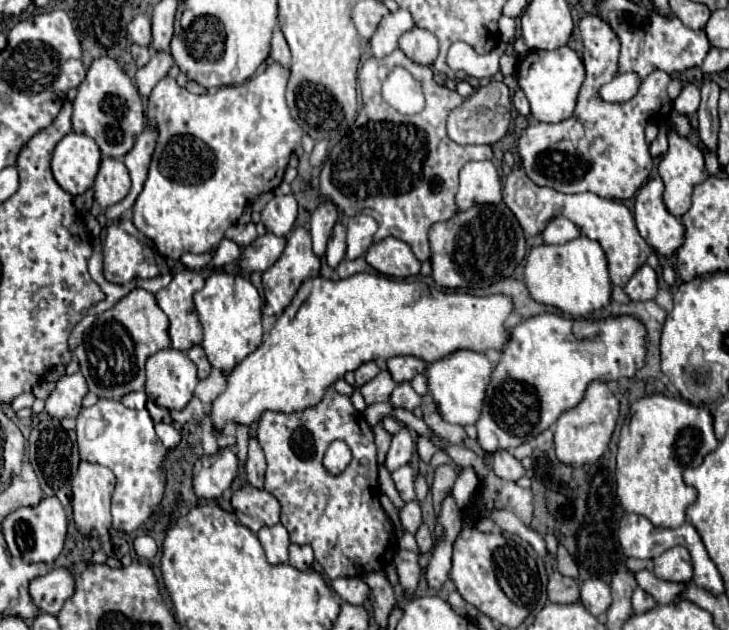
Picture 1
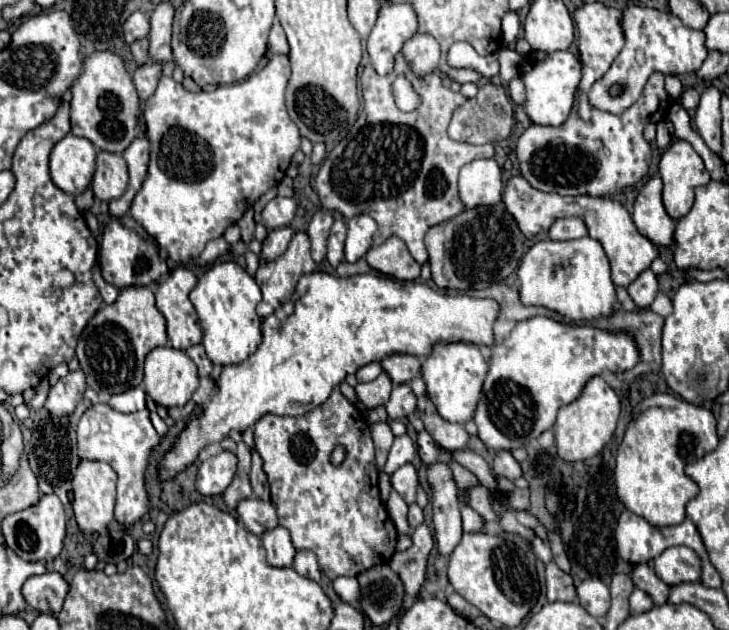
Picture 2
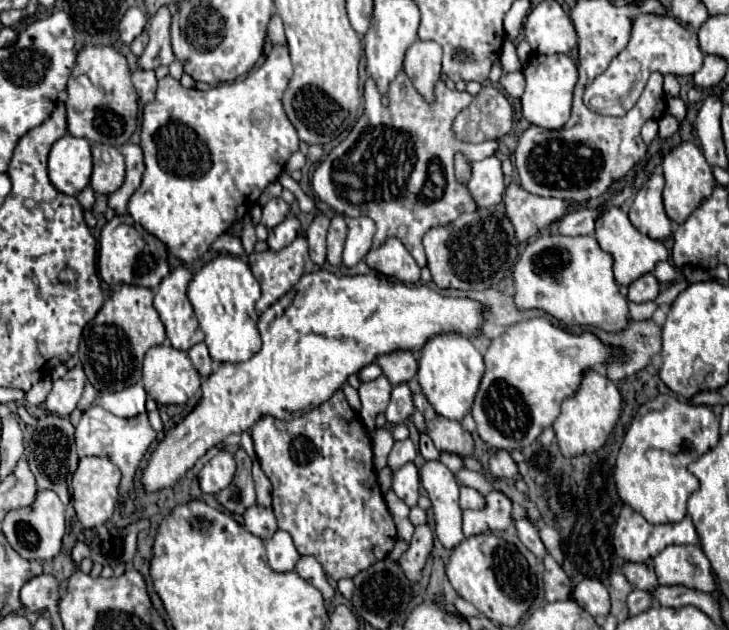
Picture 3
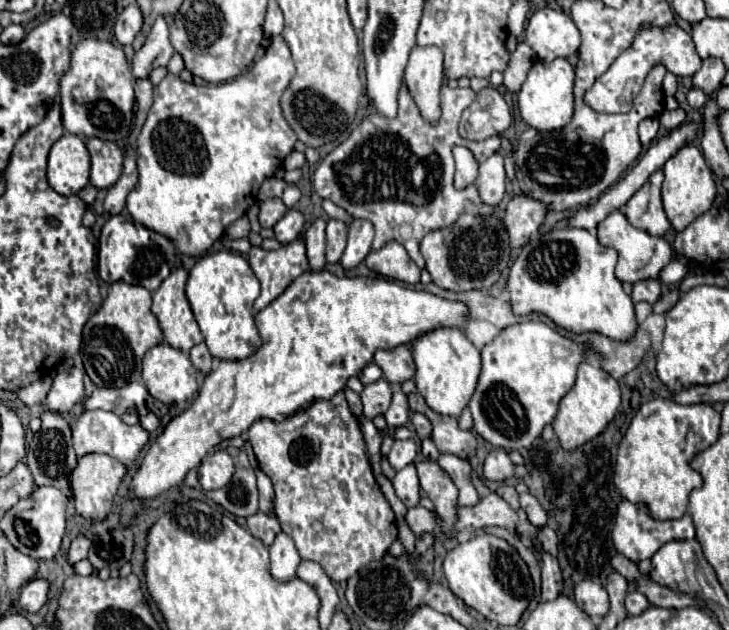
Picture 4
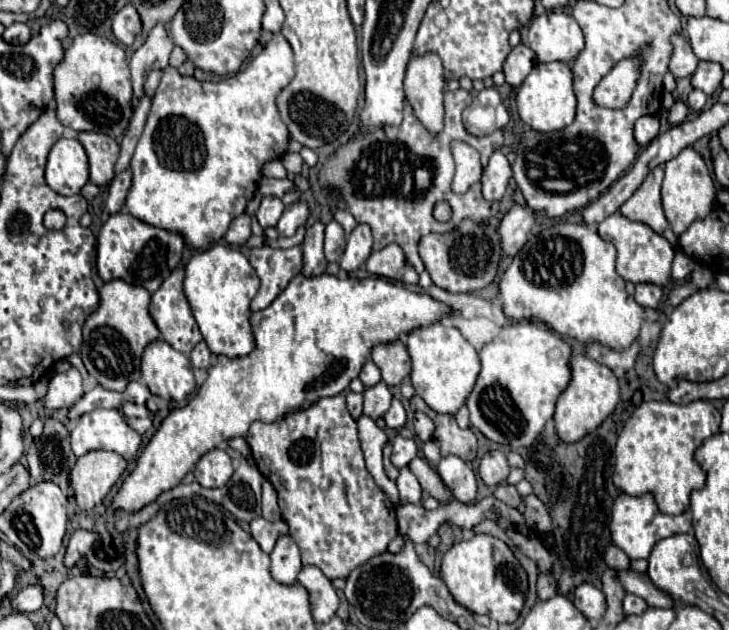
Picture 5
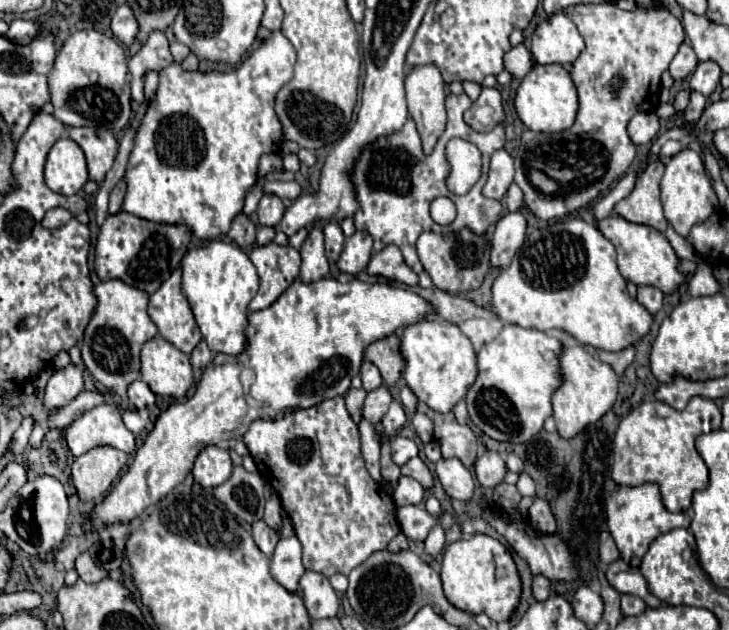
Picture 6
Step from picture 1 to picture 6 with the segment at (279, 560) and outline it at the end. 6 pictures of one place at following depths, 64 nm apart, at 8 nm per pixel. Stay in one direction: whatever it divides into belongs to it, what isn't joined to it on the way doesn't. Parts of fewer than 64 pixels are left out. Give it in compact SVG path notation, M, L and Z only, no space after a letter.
M296 536L290 538L280 538L274 556L272 556L272 564L270 564L270 572L274 576L276 582L280 582L288 592L298 592L300 588L300 576L304 576L306 568L302 564L302 544Z

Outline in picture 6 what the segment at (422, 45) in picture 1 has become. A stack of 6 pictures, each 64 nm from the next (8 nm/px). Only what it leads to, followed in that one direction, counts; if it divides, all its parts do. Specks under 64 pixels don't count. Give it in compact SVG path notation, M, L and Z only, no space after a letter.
M432 64L418 66L412 72L408 72L408 76L406 76L406 102L408 102L408 112L414 118L418 134L422 138L424 154L432 154L436 140L442 136L442 132L446 128L444 100L446 100L446 84L444 84L436 66L432 66Z

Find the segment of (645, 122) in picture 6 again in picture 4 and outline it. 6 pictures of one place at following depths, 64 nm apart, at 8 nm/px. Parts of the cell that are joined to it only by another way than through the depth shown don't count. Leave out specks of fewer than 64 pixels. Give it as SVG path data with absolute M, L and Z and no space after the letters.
M648 118L648 120L642 120L642 122L640 122L640 126L638 126L638 134L640 134L640 142L642 142L644 150L646 150L646 148L652 144L652 140L656 138L658 128L660 128L658 118Z

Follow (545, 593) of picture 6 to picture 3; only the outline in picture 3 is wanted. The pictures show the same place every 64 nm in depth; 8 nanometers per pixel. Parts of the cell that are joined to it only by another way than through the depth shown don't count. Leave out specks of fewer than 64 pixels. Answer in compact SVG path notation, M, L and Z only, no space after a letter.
M546 554L544 556L544 592L546 592L546 600L554 602L554 600L568 600L570 598L570 580L564 574L564 570L560 568L560 564Z

